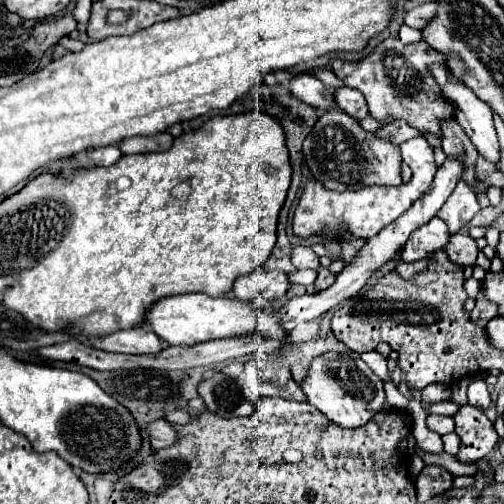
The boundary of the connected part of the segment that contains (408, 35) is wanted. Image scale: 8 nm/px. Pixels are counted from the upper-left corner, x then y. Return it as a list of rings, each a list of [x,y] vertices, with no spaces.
[[[403,24],[399,30],[399,38],[403,40],[403,44],[407,44],[407,42],[419,42],[423,38],[423,34],[421,34],[421,30],[415,30],[415,28],[409,28]]]

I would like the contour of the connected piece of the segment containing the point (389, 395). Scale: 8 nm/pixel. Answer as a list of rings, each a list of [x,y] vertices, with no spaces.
[[[403,373],[401,375],[398,388],[390,379],[387,382],[384,382],[384,390],[386,393],[387,402],[397,409],[406,409],[409,400],[413,399],[413,396],[409,394],[405,380],[403,380]]]

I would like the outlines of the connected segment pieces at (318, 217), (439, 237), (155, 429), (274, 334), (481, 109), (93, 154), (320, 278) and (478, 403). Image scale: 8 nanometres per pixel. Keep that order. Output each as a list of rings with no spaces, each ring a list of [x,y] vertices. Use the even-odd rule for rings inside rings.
[[[423,136],[403,142],[399,148],[402,161],[407,163],[413,172],[411,180],[401,186],[387,186],[387,188],[367,186],[367,188],[359,188],[359,190],[335,192],[335,190],[323,188],[323,184],[319,180],[315,180],[315,176],[309,176],[307,184],[303,188],[303,194],[299,198],[299,206],[293,214],[293,234],[301,236],[301,238],[311,238],[311,236],[331,236],[331,234],[339,236],[343,232],[349,232],[355,238],[369,240],[371,236],[379,234],[379,230],[383,230],[387,224],[397,220],[403,212],[407,212],[407,208],[411,208],[411,204],[419,196],[423,196],[423,192],[431,186],[437,166],[435,166],[435,158],[433,158],[433,146]]]
[[[431,218],[427,226],[411,234],[411,240],[407,240],[405,248],[401,250],[401,262],[415,262],[419,258],[427,258],[437,250],[445,250],[447,240],[449,240],[449,230],[445,222],[439,218]]]
[[[167,420],[151,422],[149,434],[151,434],[151,444],[155,448],[169,448],[171,444],[177,442],[177,428]]]
[[[179,294],[179,296],[167,296],[161,298],[159,304],[153,304],[147,312],[147,326],[151,330],[167,340],[169,346],[195,346],[209,340],[221,340],[221,338],[239,338],[239,336],[251,336],[261,334],[263,340],[275,340],[285,342],[289,336],[283,330],[279,318],[273,312],[257,312],[249,302],[239,302],[231,298],[211,298],[207,294]]]
[[[437,80],[443,86],[445,98],[455,108],[455,120],[467,132],[471,142],[477,146],[479,154],[491,162],[499,164],[501,160],[501,146],[497,140],[497,132],[493,126],[493,112],[487,104],[483,104],[471,88],[465,84],[451,84],[447,80]]]
[[[103,146],[103,148],[89,150],[87,156],[93,160],[95,166],[113,166],[123,154],[119,152],[117,146]]]
[[[319,268],[317,270],[317,280],[315,280],[315,288],[317,290],[325,290],[325,288],[329,288],[331,284],[335,282],[335,274],[331,274],[327,268]]]
[[[473,380],[467,388],[467,398],[469,398],[471,406],[485,410],[491,404],[491,394],[487,390],[485,380]]]

